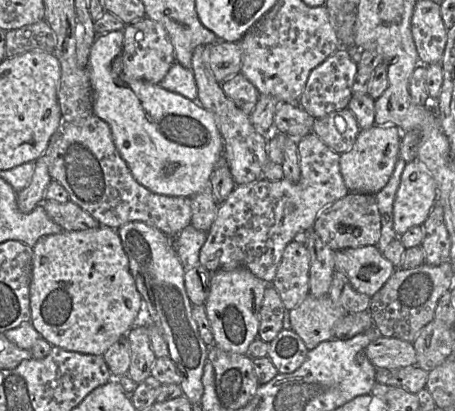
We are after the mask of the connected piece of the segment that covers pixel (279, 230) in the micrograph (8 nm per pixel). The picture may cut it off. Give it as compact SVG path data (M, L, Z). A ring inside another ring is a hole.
M314 133L297 142L301 177L293 183L286 179L260 179L235 185L226 200L218 205L216 218L200 249L200 264L209 272L246 268L266 283L271 283L285 247L299 232L313 227L318 214L350 192L340 170L340 155Z

